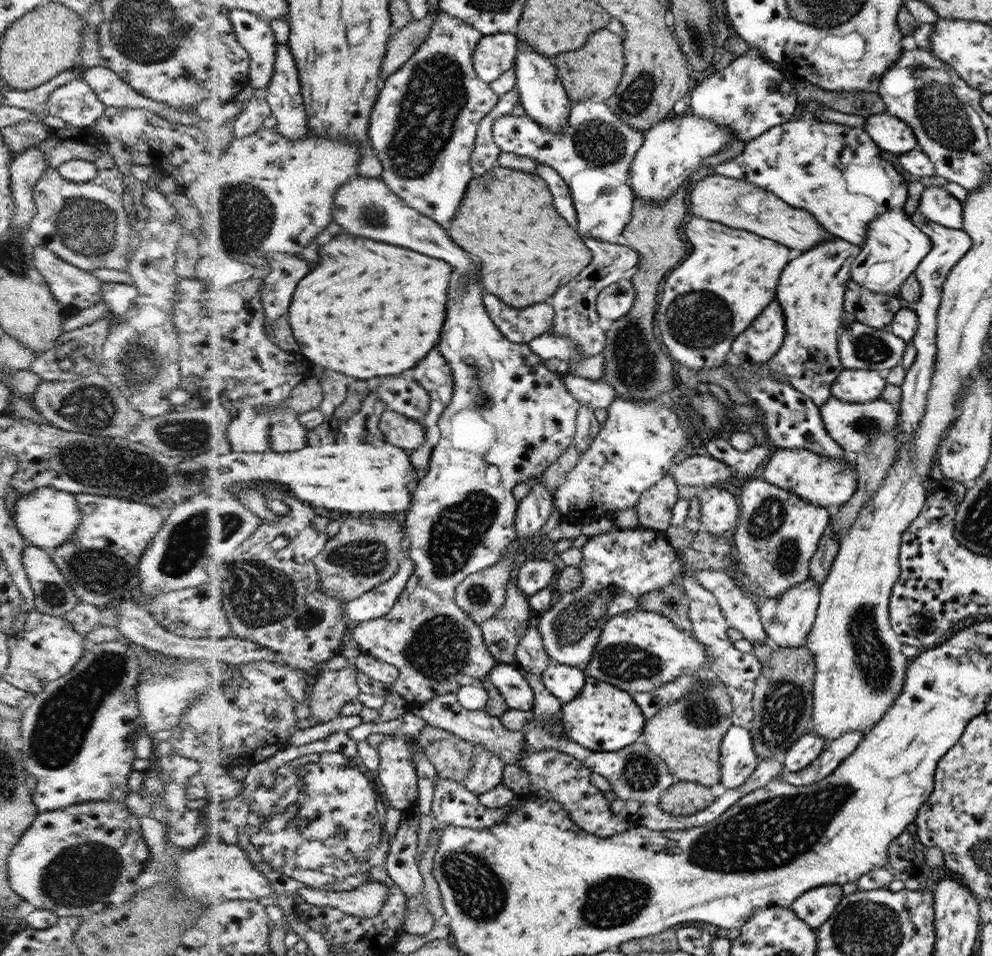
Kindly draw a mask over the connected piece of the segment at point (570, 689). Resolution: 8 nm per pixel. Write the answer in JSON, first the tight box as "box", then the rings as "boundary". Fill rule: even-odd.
{"box":[544,664,585,704],"boundary":[[[551,664],[544,672],[545,686],[560,700],[561,704],[580,696],[585,686],[585,671],[570,664]]]}

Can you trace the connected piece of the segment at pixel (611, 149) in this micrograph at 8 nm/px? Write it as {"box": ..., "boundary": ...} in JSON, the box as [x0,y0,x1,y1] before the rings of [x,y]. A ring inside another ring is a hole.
{"box":[492,98,645,243],"boundary":[[[597,98],[572,102],[569,124],[556,131],[546,129],[537,119],[505,114],[492,123],[492,136],[500,152],[532,157],[553,167],[569,185],[578,204],[578,232],[608,243],[616,243],[629,224],[634,208],[633,161],[645,142],[645,132],[618,118],[608,103]]]}

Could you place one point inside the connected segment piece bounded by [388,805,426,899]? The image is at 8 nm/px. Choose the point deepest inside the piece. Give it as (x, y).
(403, 867)

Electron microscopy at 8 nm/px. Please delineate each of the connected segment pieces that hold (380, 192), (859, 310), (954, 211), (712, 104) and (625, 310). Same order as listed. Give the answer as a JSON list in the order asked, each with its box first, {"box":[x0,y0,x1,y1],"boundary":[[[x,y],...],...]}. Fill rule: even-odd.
[{"box":[334,176,474,279],"boundary":[[[356,176],[342,190],[338,191],[337,208],[334,208],[334,218],[348,233],[356,236],[368,236],[368,230],[372,230],[372,236],[382,242],[394,242],[396,246],[406,246],[412,250],[418,250],[422,254],[430,254],[434,258],[442,258],[456,266],[458,276],[455,279],[464,279],[464,272],[470,270],[474,264],[470,260],[470,254],[466,254],[458,244],[454,242],[450,232],[442,227],[442,224],[420,210],[410,206],[402,200],[401,195],[394,192],[393,187],[383,178],[369,178]]]},{"box":[844,278,910,330],"boundary":[[[850,278],[844,310],[854,314],[855,321],[882,330],[891,325],[894,316],[905,307],[910,307],[909,303],[897,294],[881,294]]]},{"box":[917,184,964,230],"boundary":[[[928,184],[921,193],[917,210],[942,226],[960,230],[964,228],[963,204],[943,187]]]},{"box":[690,52,799,142],"boundary":[[[747,52],[731,60],[721,71],[706,75],[700,84],[691,90],[690,112],[710,119],[716,125],[730,129],[738,139],[744,142],[752,140],[772,127],[788,122],[799,105],[795,89],[788,83],[780,67],[764,61],[758,52]]]},{"box":[596,278,636,322],"boundary":[[[620,278],[600,291],[596,304],[597,314],[614,322],[630,313],[635,299],[636,289],[632,281]]]}]

